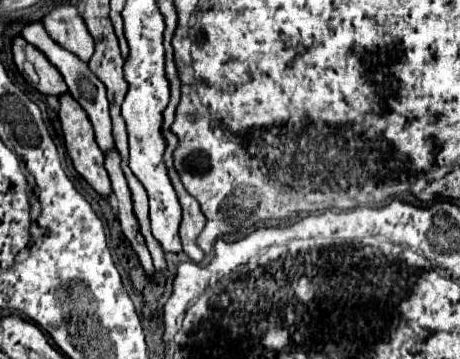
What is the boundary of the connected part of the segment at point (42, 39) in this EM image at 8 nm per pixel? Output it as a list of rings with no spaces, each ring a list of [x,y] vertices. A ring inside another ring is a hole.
[[[34,22],[34,24],[24,26],[24,28],[22,28],[22,38],[24,38],[28,44],[32,44],[34,48],[38,48],[38,50],[50,60],[50,64],[54,64],[54,66],[58,68],[58,72],[62,74],[62,78],[64,78],[64,82],[66,82],[70,94],[72,94],[74,100],[86,110],[86,114],[88,114],[88,118],[90,118],[90,122],[92,122],[92,126],[94,126],[96,142],[98,142],[98,146],[100,146],[100,150],[102,150],[104,154],[108,154],[108,152],[114,148],[114,138],[112,138],[112,124],[110,124],[110,112],[108,112],[108,100],[106,100],[106,88],[104,88],[104,84],[90,72],[90,68],[88,68],[86,62],[78,60],[78,56],[74,56],[72,52],[66,52],[60,44],[52,42],[52,38],[48,36],[48,32],[44,30],[44,26],[42,26],[40,22]]]

